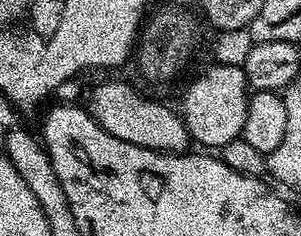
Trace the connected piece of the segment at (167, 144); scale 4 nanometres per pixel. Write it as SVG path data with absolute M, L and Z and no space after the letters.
M123 78L108 79L100 83L88 95L86 110L114 137L122 141L130 141L139 147L145 147L151 151L166 151L169 153L184 153L189 150L190 136L184 117L179 110L167 107L160 103L159 98L149 97L141 91L135 91Z

